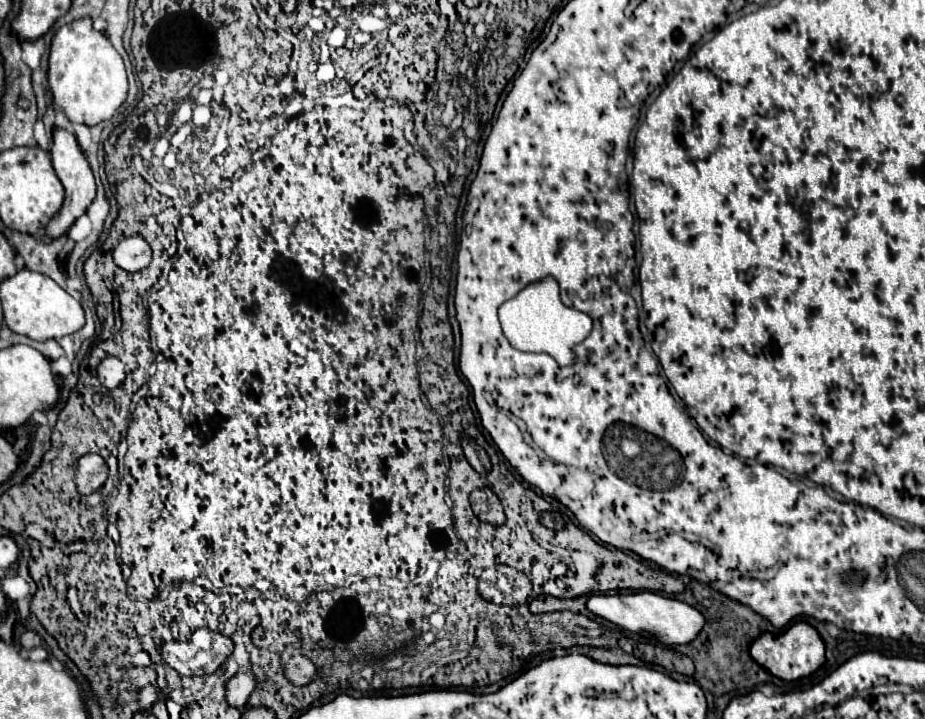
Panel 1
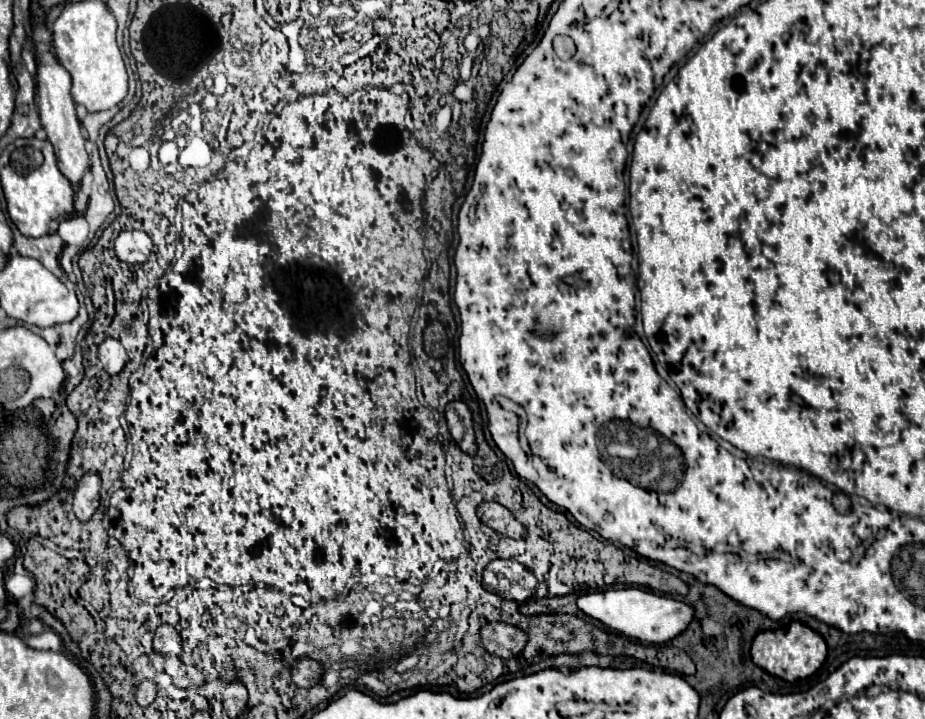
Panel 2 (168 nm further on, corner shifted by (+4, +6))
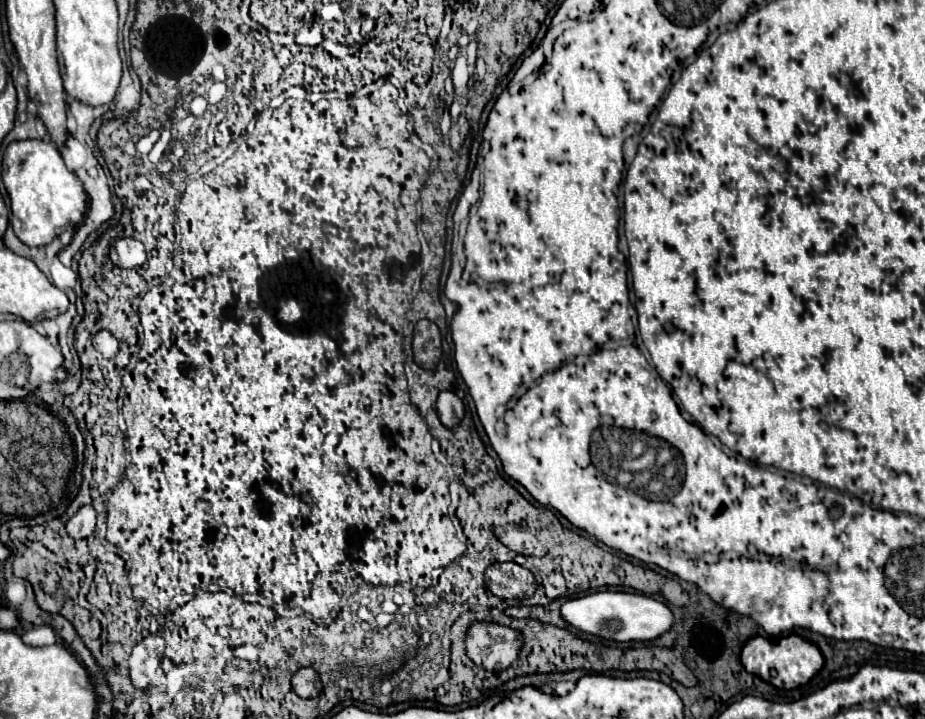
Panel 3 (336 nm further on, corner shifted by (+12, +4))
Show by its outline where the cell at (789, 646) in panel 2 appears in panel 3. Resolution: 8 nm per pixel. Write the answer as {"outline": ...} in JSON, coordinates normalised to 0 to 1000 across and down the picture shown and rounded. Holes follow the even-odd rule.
{"outline":[[[861,882],[845,885],[845,887],[826,887],[817,885],[811,887],[802,901],[802,924],[811,937],[822,940],[824,946],[832,949],[839,957],[856,960],[871,951],[891,924],[891,912],[886,901]]]}

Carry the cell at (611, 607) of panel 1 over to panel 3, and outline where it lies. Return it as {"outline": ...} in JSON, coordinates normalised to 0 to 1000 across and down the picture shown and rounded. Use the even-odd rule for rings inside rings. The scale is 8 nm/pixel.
{"outline":[[[642,823],[629,832],[621,832],[610,837],[605,846],[608,860],[627,873],[629,879],[651,885],[655,890],[666,890],[666,893],[681,893],[681,890],[694,890],[703,893],[716,885],[718,879],[724,876],[729,857],[718,837],[711,837],[703,829],[696,826],[683,826],[683,823]]]}

